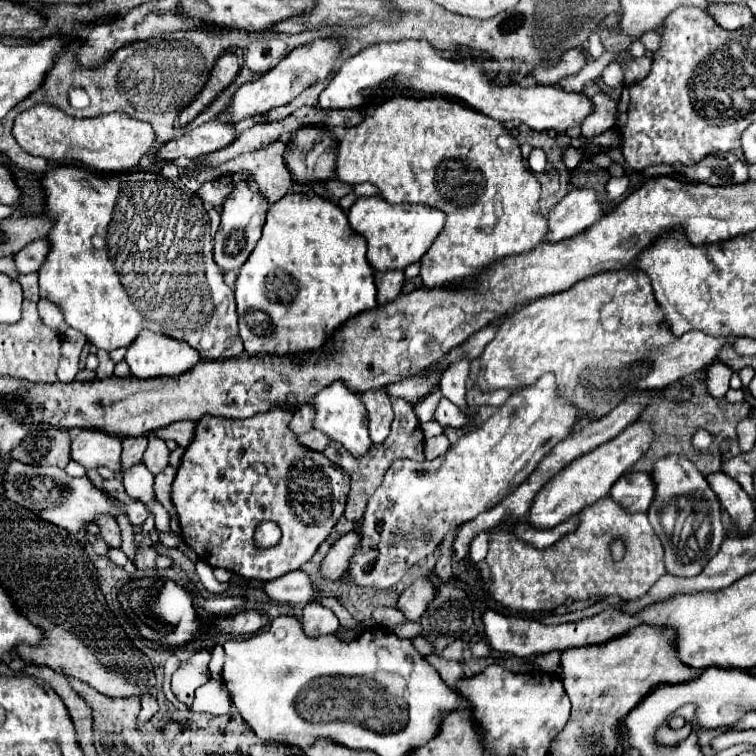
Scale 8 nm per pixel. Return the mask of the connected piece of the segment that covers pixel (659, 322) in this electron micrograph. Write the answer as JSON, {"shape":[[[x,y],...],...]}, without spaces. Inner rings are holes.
{"shape":[[[629,266],[625,270],[599,272],[573,284],[565,292],[537,298],[509,314],[499,324],[495,338],[483,350],[479,388],[481,392],[495,392],[499,388],[529,386],[543,374],[555,372],[557,384],[565,392],[565,398],[573,400],[581,414],[595,414],[601,418],[633,390],[663,390],[669,384],[707,368],[717,358],[719,350],[733,344],[733,340],[735,336],[717,338],[697,330],[675,336],[665,324],[665,314],[661,314],[661,306],[653,296],[649,276]]]}

